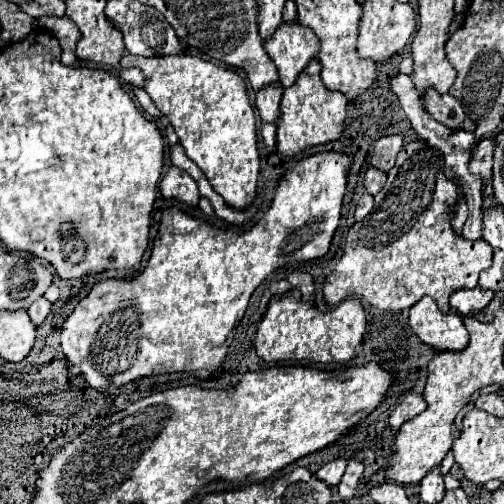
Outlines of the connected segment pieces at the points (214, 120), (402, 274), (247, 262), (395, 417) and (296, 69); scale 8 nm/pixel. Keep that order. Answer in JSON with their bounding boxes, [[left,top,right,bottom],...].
[[122,54,260,208],[322,140,492,312],[60,152,352,388],[388,394,426,432],[264,20,318,88]]

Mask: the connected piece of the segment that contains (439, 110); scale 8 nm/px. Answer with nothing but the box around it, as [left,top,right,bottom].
[422,88,466,128]

